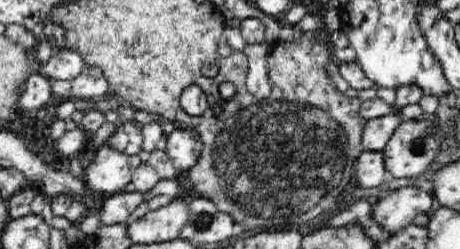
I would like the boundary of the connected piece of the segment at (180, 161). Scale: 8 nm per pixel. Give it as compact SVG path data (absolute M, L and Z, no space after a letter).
M185 128L175 129L166 138L166 153L179 172L195 166L200 150L197 138Z

